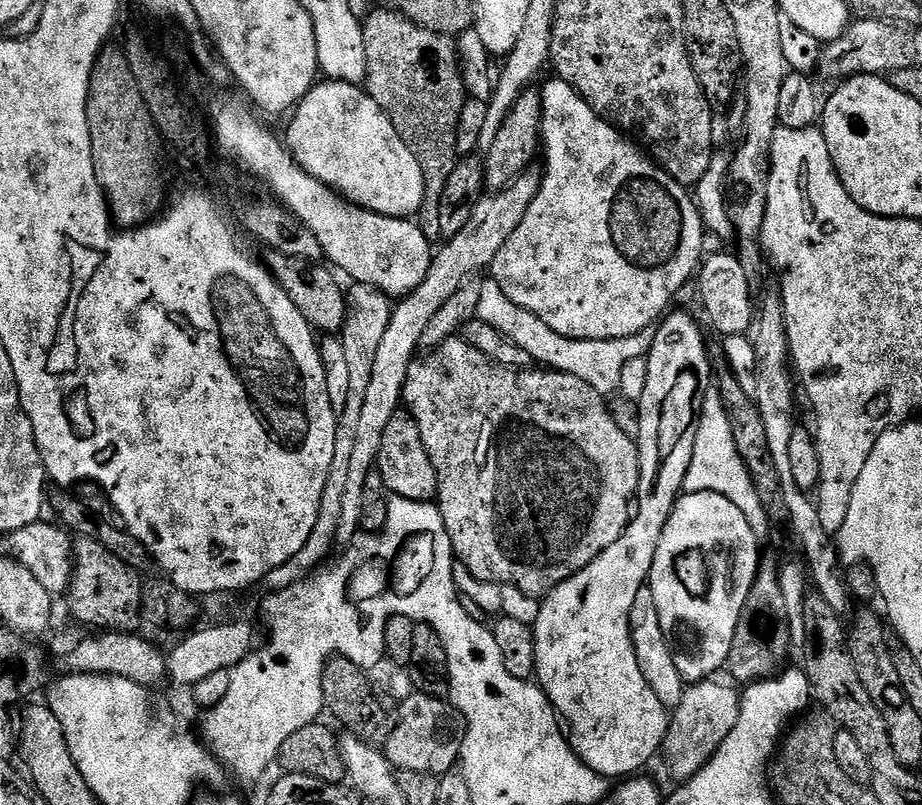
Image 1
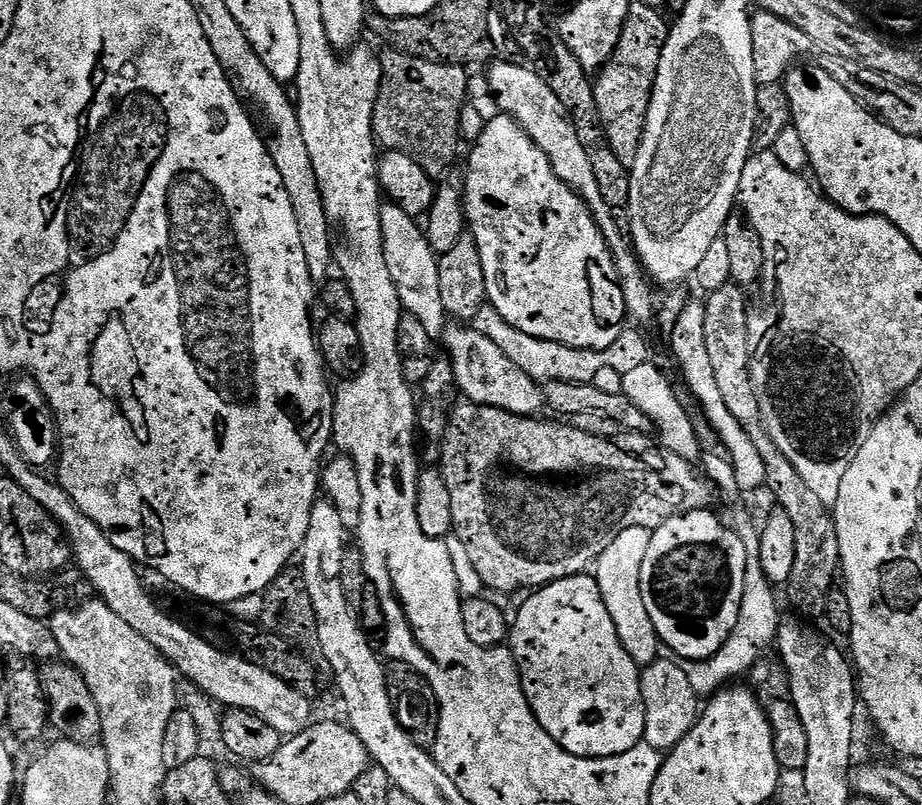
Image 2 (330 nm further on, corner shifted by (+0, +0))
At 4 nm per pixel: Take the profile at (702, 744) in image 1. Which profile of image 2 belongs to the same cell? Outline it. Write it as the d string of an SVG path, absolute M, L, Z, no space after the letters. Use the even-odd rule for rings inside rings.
M661 658L641 669L644 707L647 710L647 724L644 727L644 742L661 752L669 752L680 744L700 716L700 697L677 661Z

